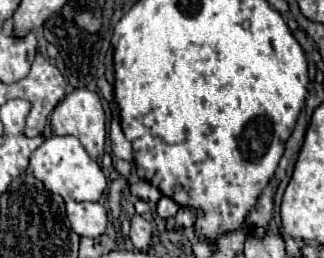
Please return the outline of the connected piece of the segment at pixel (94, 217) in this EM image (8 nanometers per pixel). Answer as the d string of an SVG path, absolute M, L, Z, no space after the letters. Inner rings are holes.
M67 201L67 219L79 237L101 237L107 229L107 211L101 203Z

